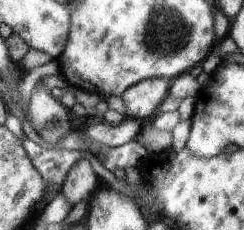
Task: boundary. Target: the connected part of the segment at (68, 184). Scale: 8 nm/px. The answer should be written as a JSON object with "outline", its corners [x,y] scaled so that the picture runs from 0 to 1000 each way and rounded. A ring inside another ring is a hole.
{"outline":[[[348,674],[283,735],[250,830],[258,852],[283,870],[283,887],[303,900],[336,870],[361,870],[389,817],[410,809],[410,796],[414,787],[381,739],[361,674]]]}

